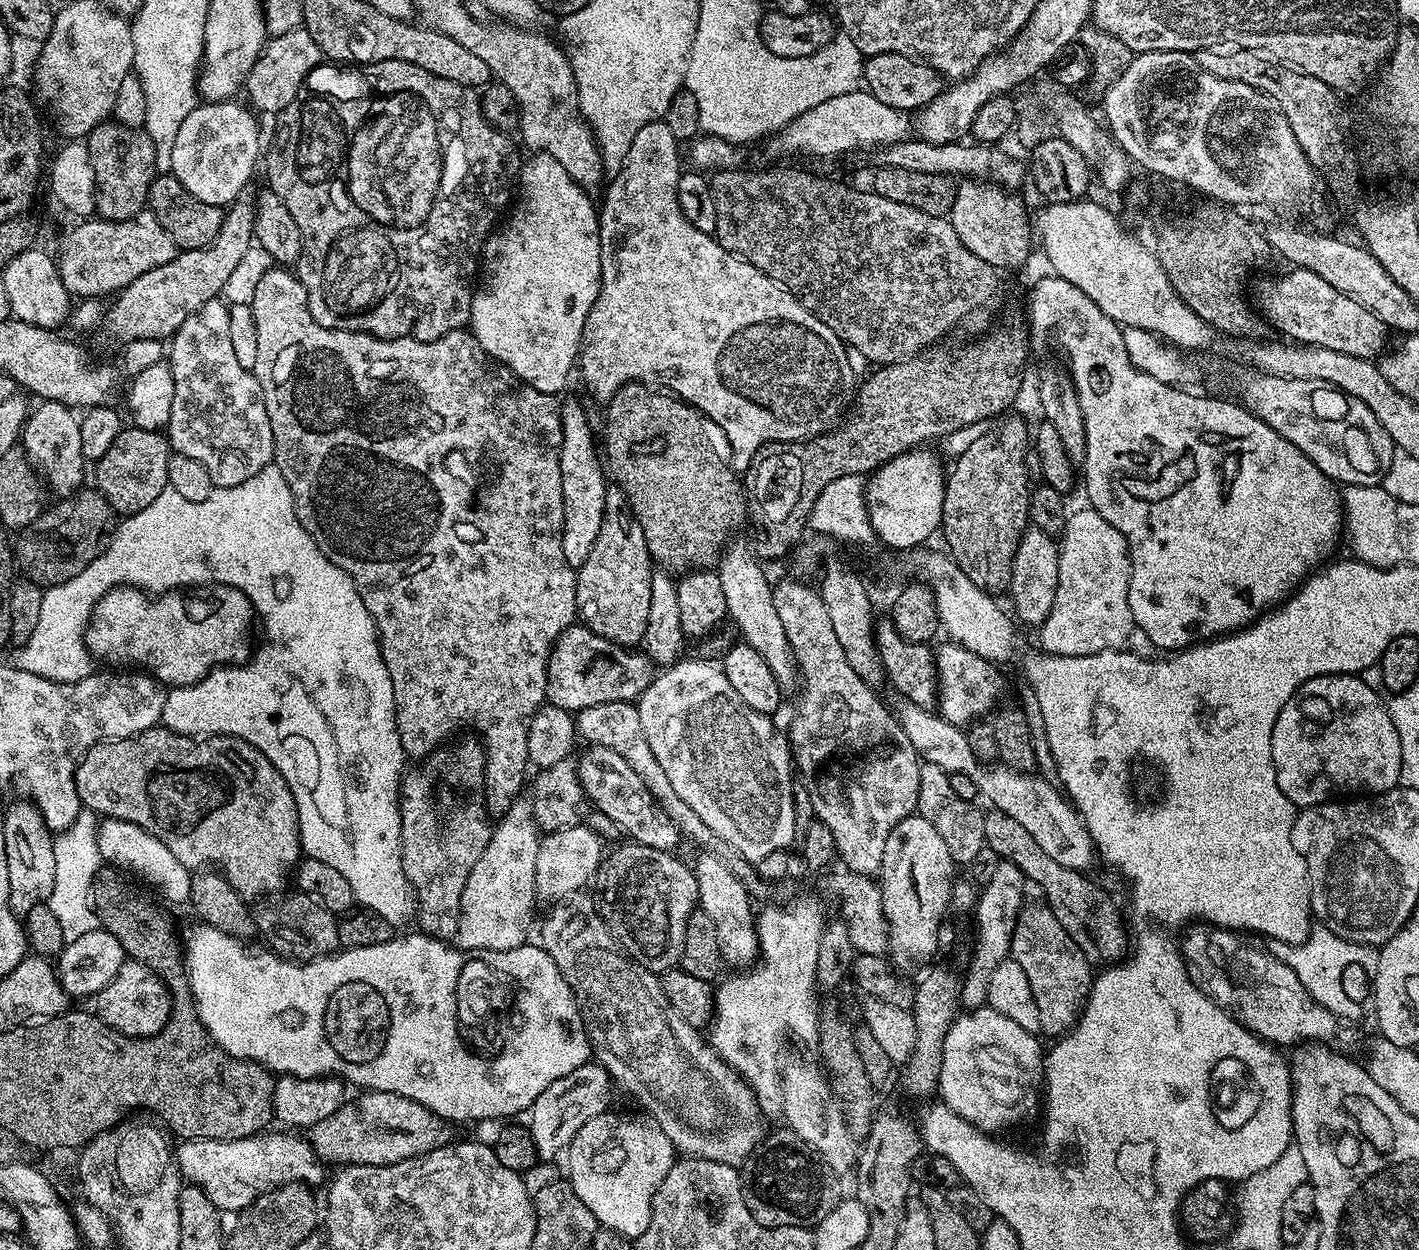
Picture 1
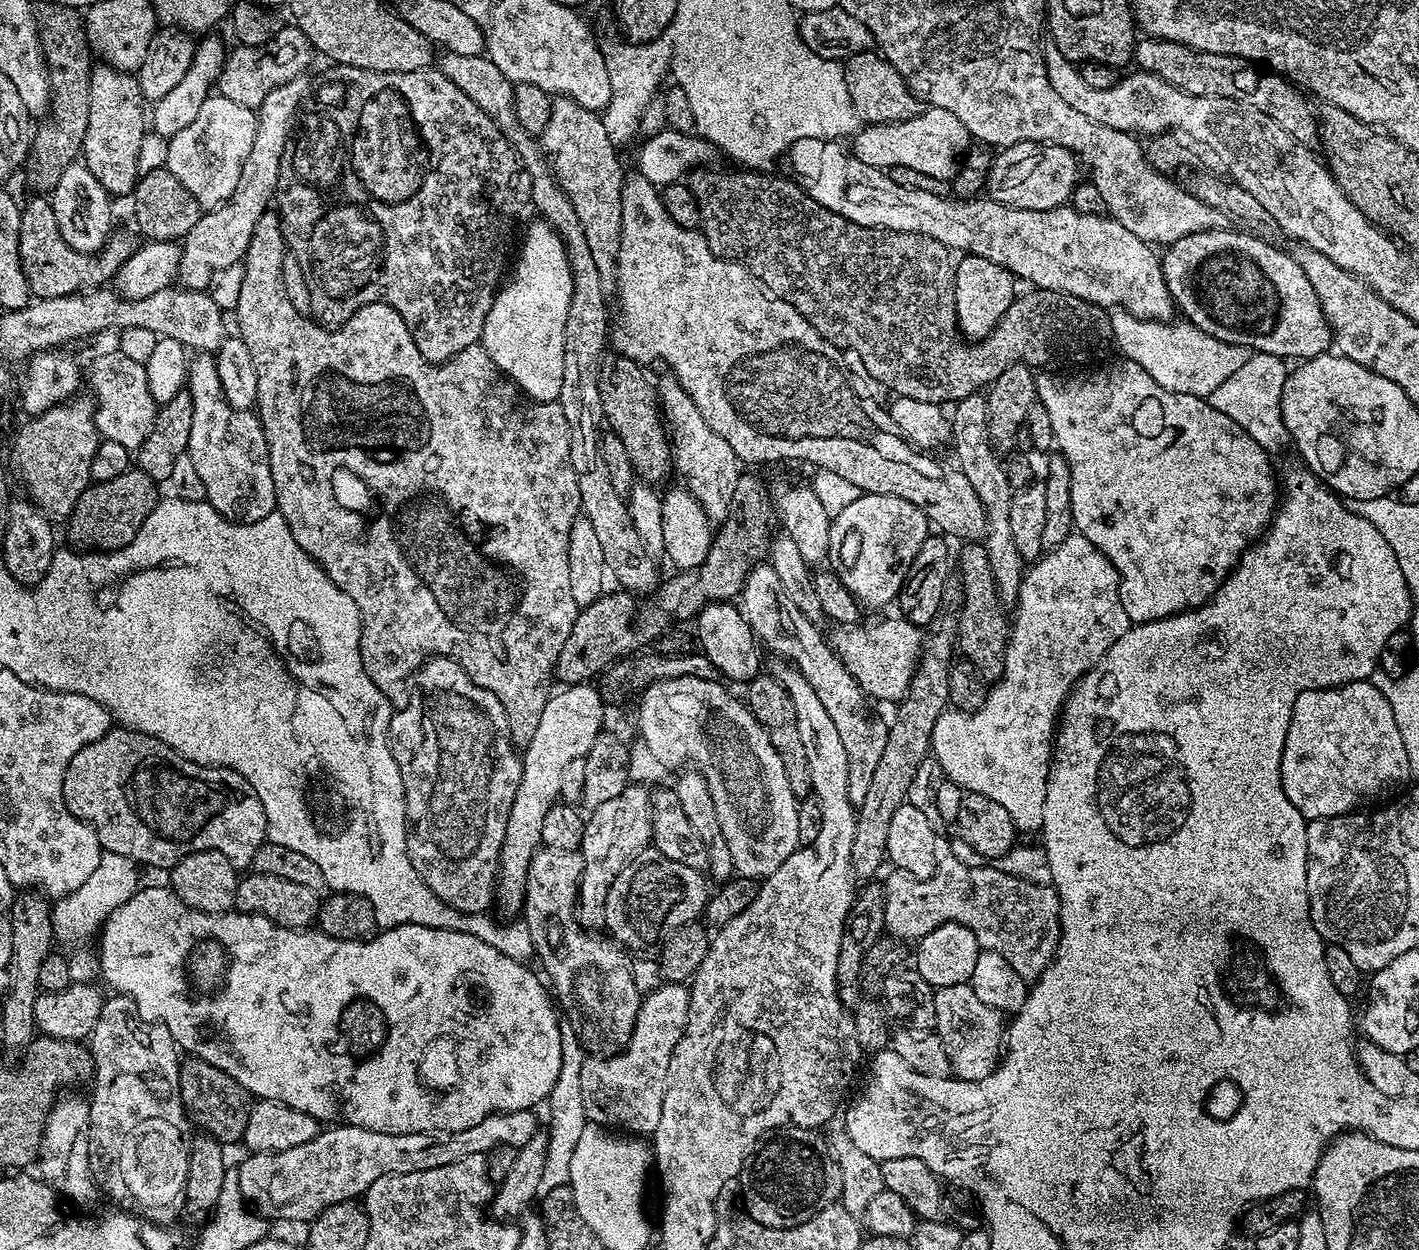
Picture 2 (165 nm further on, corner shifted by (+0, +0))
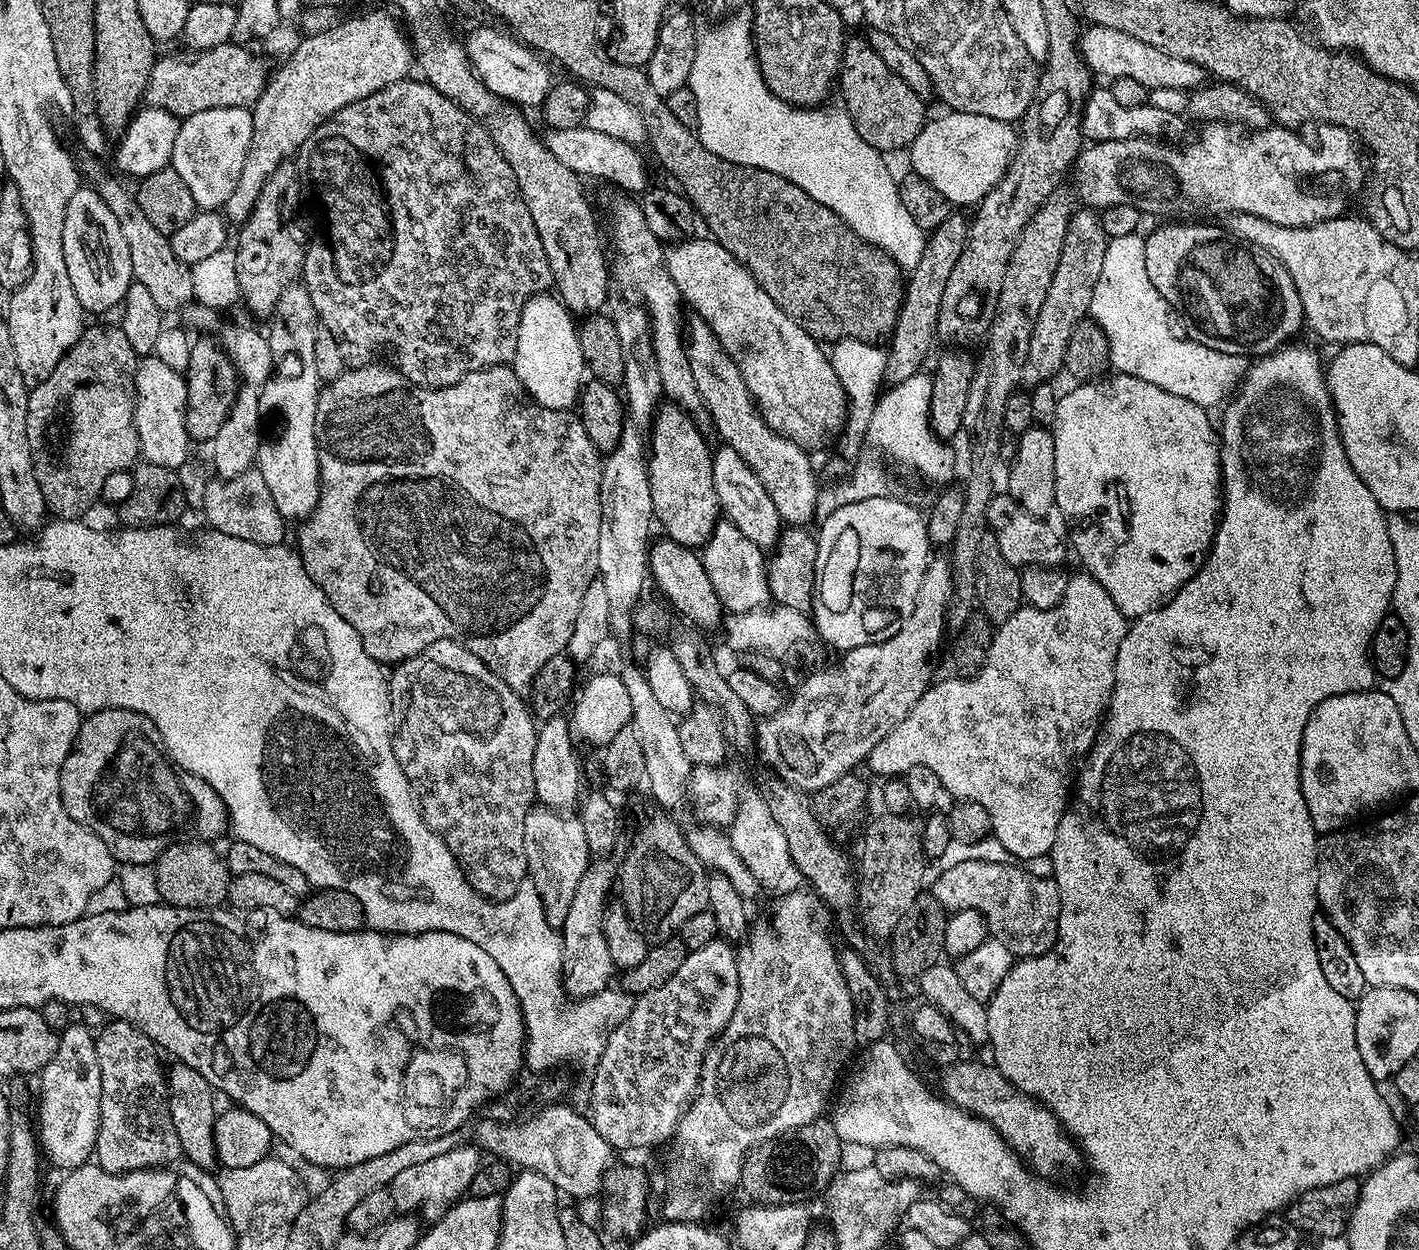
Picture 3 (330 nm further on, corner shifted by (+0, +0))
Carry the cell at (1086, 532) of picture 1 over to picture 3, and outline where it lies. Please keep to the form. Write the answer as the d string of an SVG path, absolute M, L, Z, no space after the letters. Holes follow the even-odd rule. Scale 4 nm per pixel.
M1087 574L1079 575L1069 575L1066 594L1062 594L1062 600L1053 608L1021 606L1014 614L1010 614L1010 618L1006 618L1006 622L999 624L993 631L990 650L984 653L984 665L981 666L979 672L967 678L956 678L960 680L938 681L937 679L925 690L922 698L914 702L910 714L906 714L906 718L902 718L902 722L898 722L894 730L890 730L890 734L886 734L886 738L882 738L878 746L874 746L874 750L870 750L866 761L866 768L877 772L880 778L903 777L915 764L930 766L930 770L938 774L940 787L947 795L949 792L956 800L969 800L978 802L978 806L986 806L986 814L990 814L992 823L991 835L996 837L998 842L1002 842L1002 846L1009 851L1012 858L1020 862L1047 856L1052 851L1054 838L1058 834L1058 822L1064 817L1070 803L1070 789L1074 784L1074 773L1092 748L1096 734L1100 731L1101 724L1104 723L1108 703L1114 690L1118 650L1122 646L1122 638L1126 638L1128 633L1129 617L1124 616L1122 610L1118 610L1118 606L1114 606L1114 598L1110 598L1110 594L1102 590L1102 582L1098 582Z

